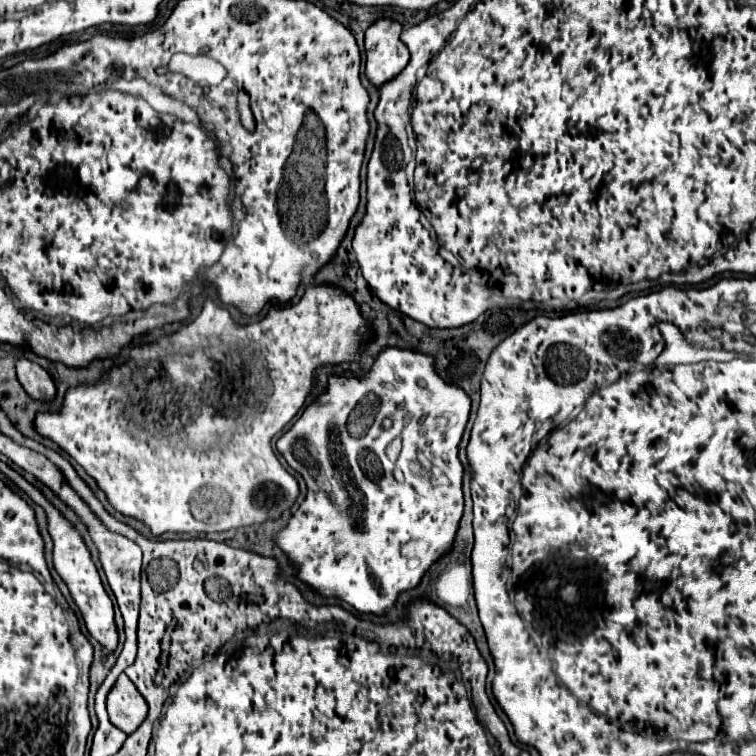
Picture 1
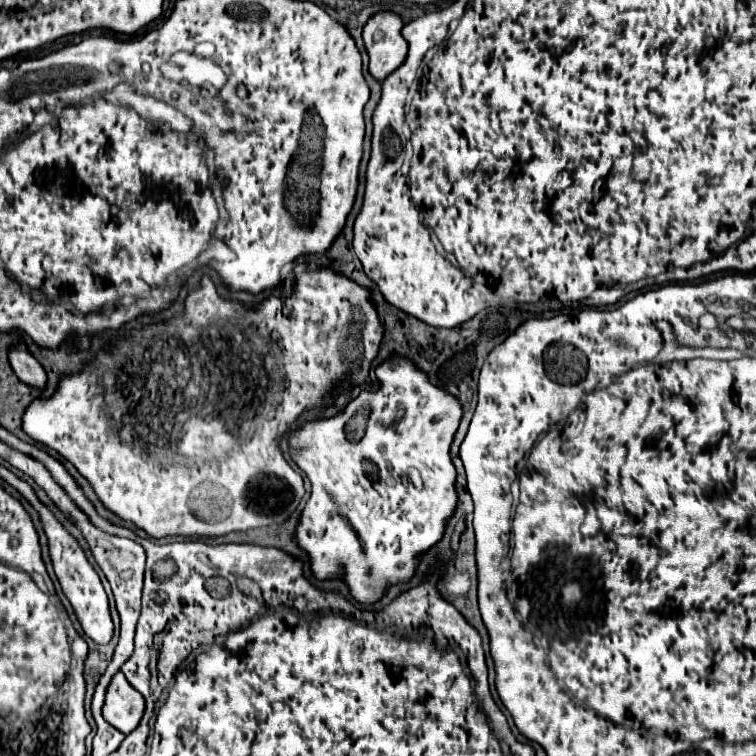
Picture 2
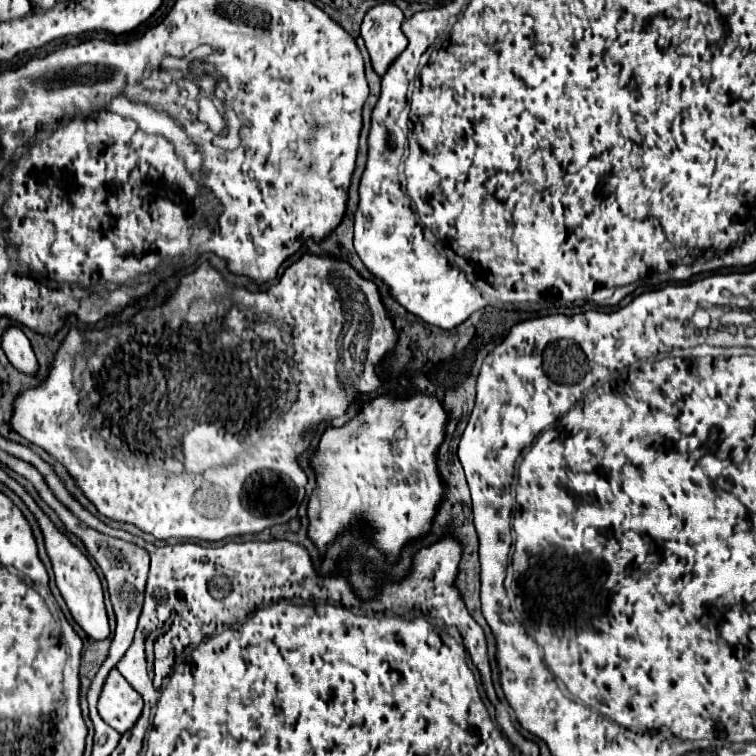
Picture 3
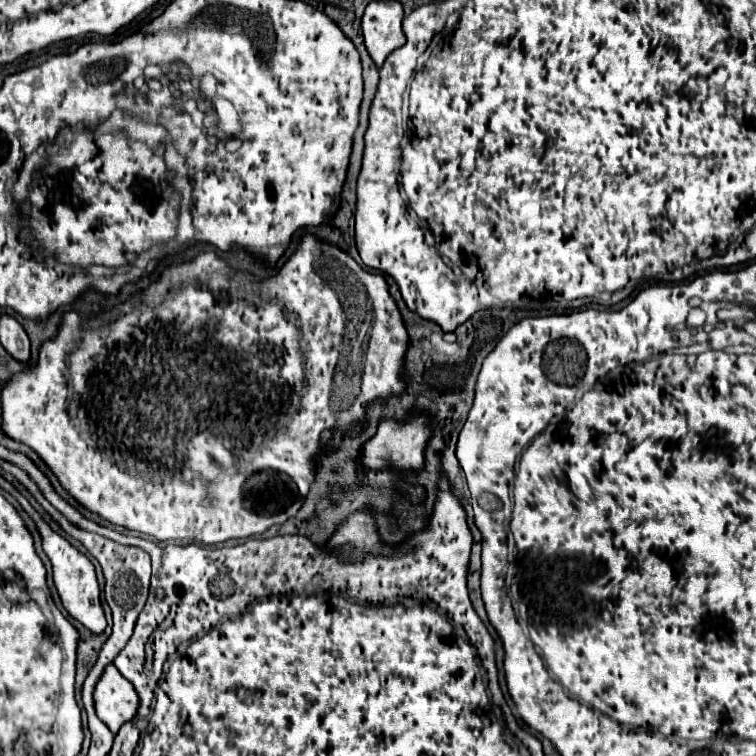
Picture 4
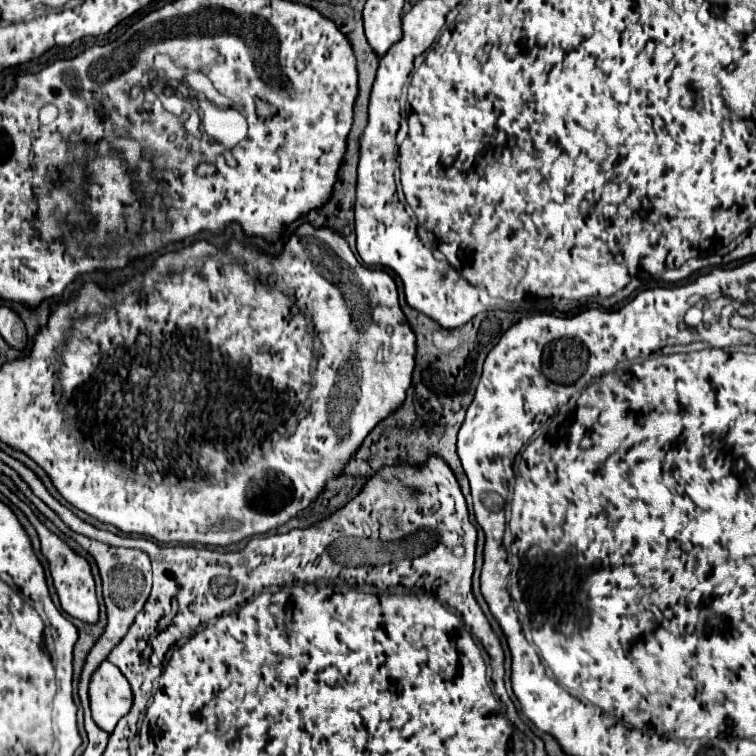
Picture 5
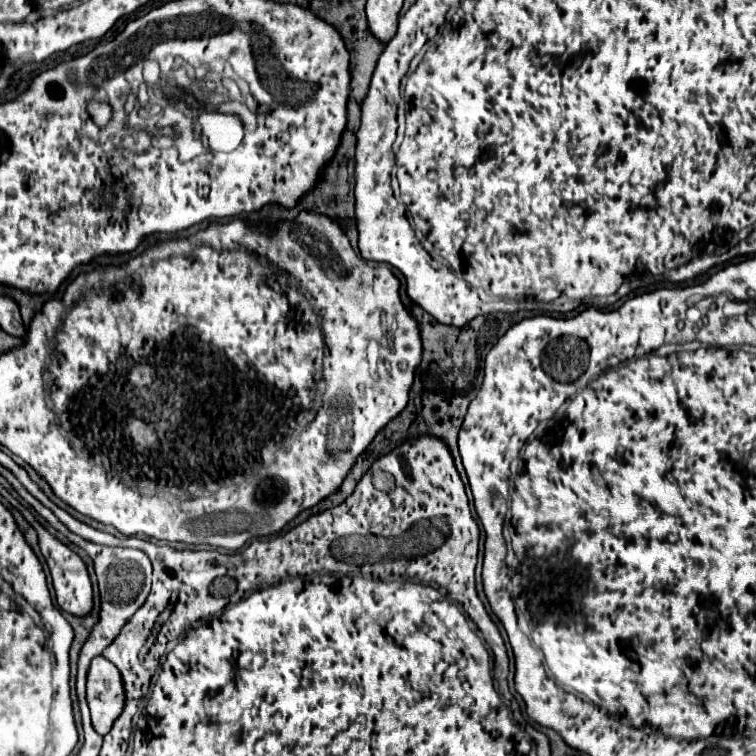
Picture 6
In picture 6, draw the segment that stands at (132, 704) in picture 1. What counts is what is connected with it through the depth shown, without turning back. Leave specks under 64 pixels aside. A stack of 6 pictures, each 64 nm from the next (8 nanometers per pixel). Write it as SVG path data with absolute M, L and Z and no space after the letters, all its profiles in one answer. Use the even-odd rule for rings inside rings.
M96 656L88 668L86 696L94 730L104 736L124 708L124 686L118 668L104 656Z

